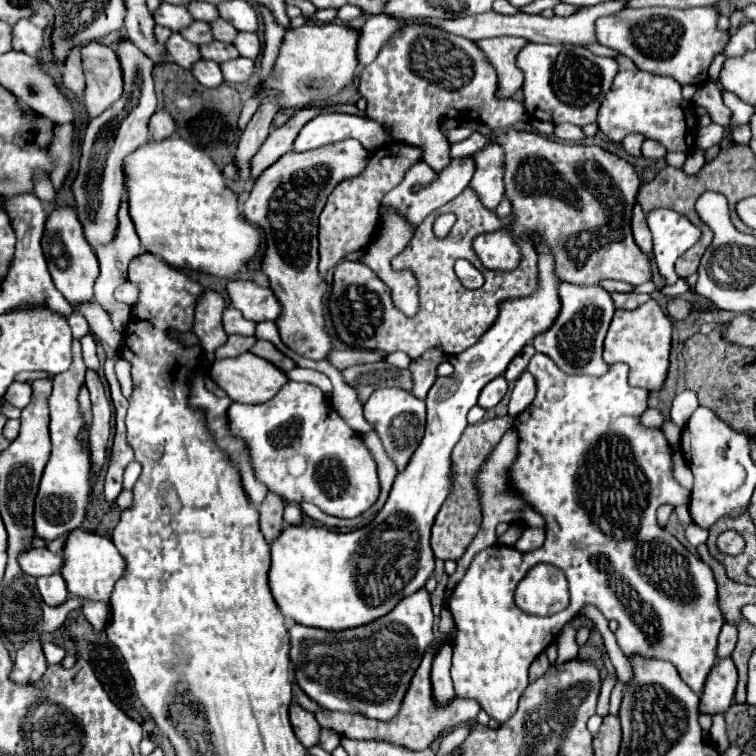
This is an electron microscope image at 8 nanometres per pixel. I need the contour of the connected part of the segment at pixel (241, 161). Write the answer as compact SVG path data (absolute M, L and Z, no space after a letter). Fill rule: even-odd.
M275 91L267 93L267 99L259 105L257 113L253 115L253 119L249 121L239 147L237 147L237 155L235 155L235 165L237 165L237 179L229 179L227 187L235 193L235 195L243 195L245 187L251 179L251 159L255 157L255 151L259 151L259 147L263 145L263 141L269 135L269 127L271 121L275 117L275 113L279 111L279 107L275 107Z

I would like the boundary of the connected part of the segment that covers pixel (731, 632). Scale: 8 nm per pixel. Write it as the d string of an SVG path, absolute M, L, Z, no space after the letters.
M725 623L721 633L719 633L719 647L717 647L717 655L719 657L729 657L735 649L735 641L737 641L737 627L735 623Z

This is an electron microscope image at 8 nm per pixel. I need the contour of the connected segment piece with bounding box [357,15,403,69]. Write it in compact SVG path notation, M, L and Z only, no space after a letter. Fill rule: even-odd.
M371 15L367 19L367 23L361 29L361 39L357 45L357 63L359 69L367 67L367 63L371 63L379 49L383 47L383 43L395 33L399 31L403 25L391 17L385 15Z

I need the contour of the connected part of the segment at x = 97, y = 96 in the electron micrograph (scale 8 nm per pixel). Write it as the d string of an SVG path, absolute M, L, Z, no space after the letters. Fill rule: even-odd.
M87 43L81 51L81 59L87 79L85 109L87 119L91 121L95 119L95 115L101 115L121 97L123 79L115 51L107 45Z

